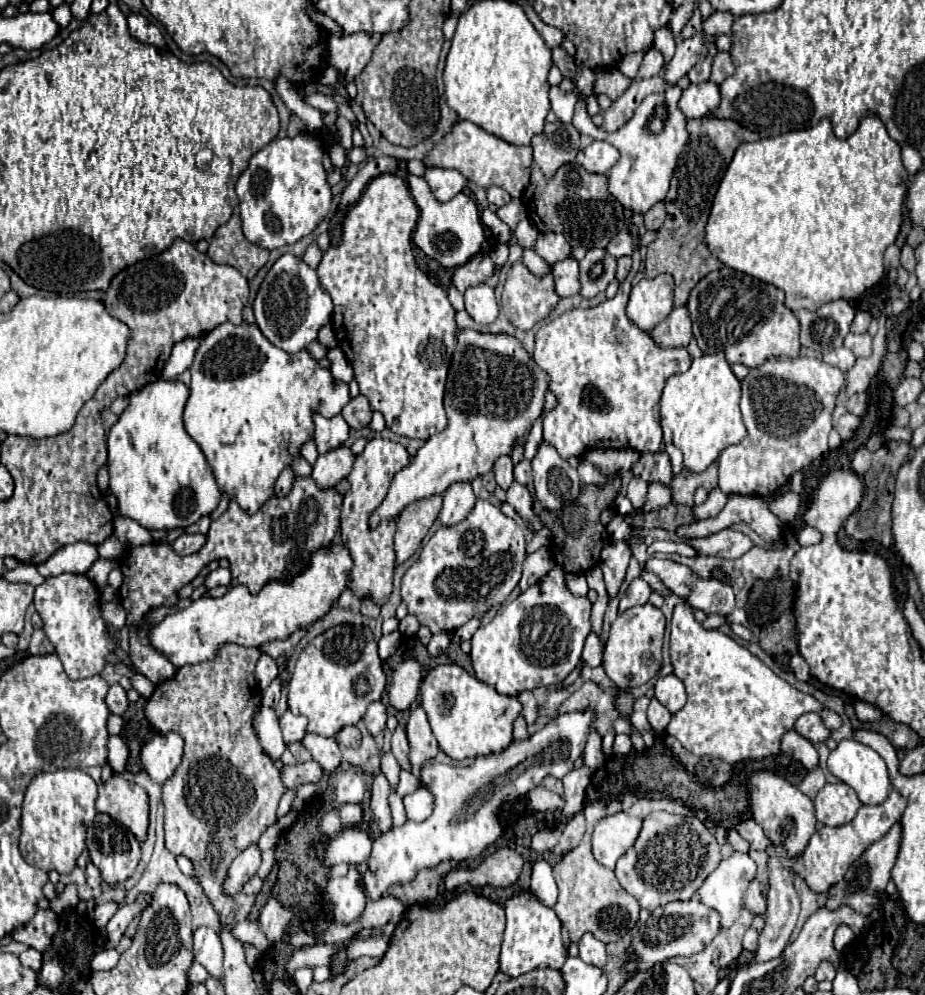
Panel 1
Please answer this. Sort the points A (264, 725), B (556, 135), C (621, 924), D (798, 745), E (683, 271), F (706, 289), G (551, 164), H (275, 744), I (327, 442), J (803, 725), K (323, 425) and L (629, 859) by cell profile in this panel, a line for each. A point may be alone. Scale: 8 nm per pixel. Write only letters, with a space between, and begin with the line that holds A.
A H
B G
C
D
E
F
I K
J
L

